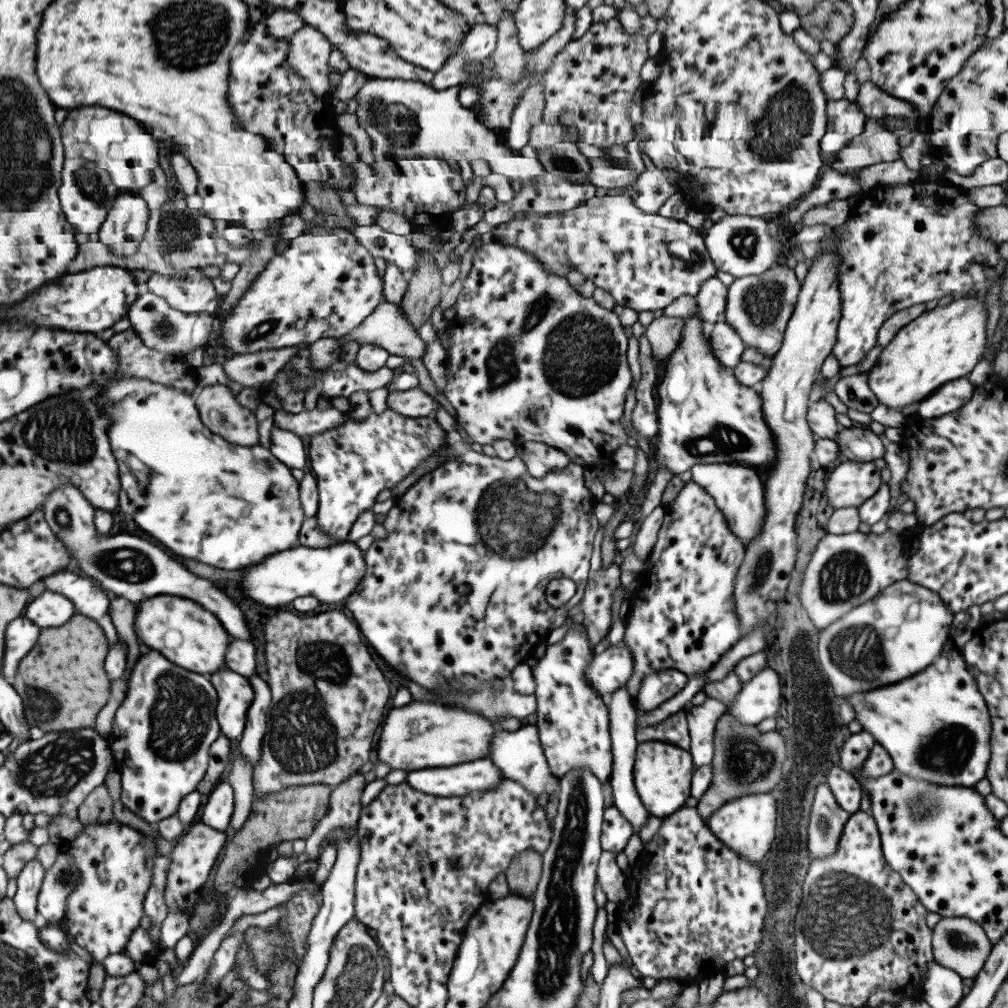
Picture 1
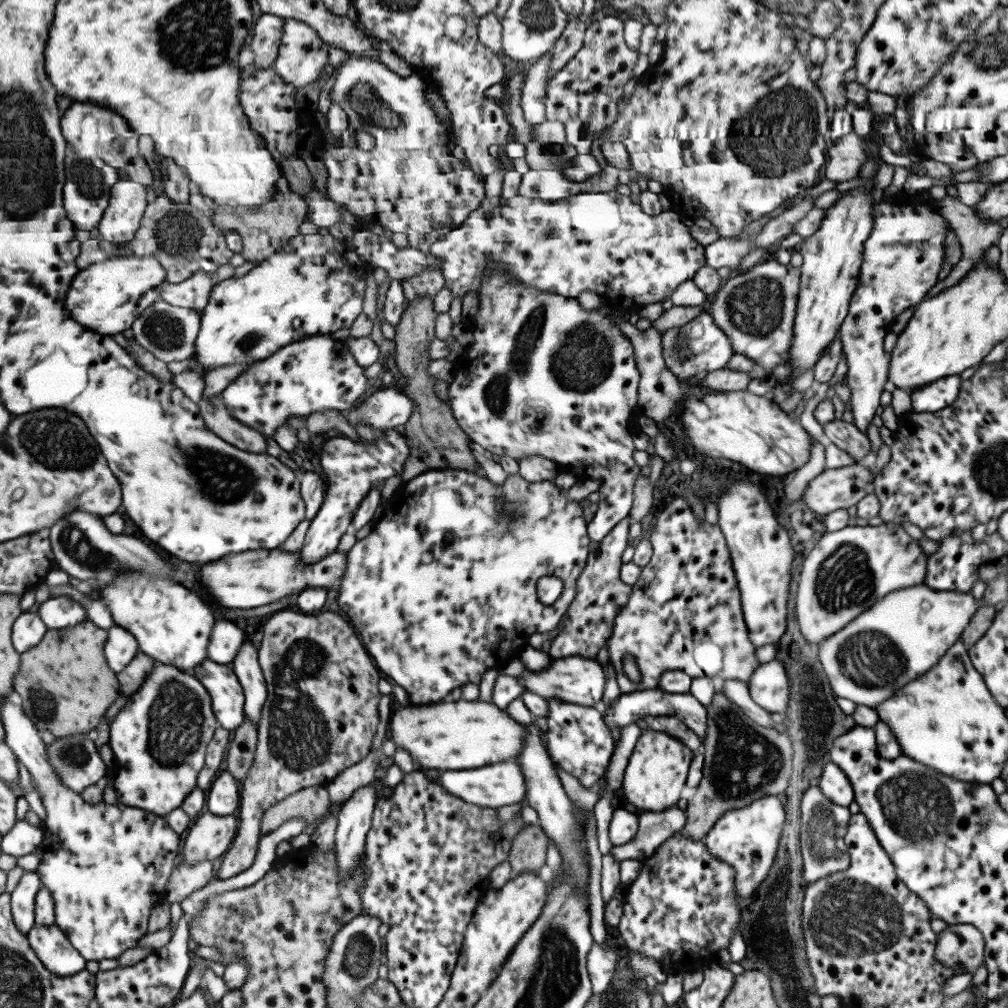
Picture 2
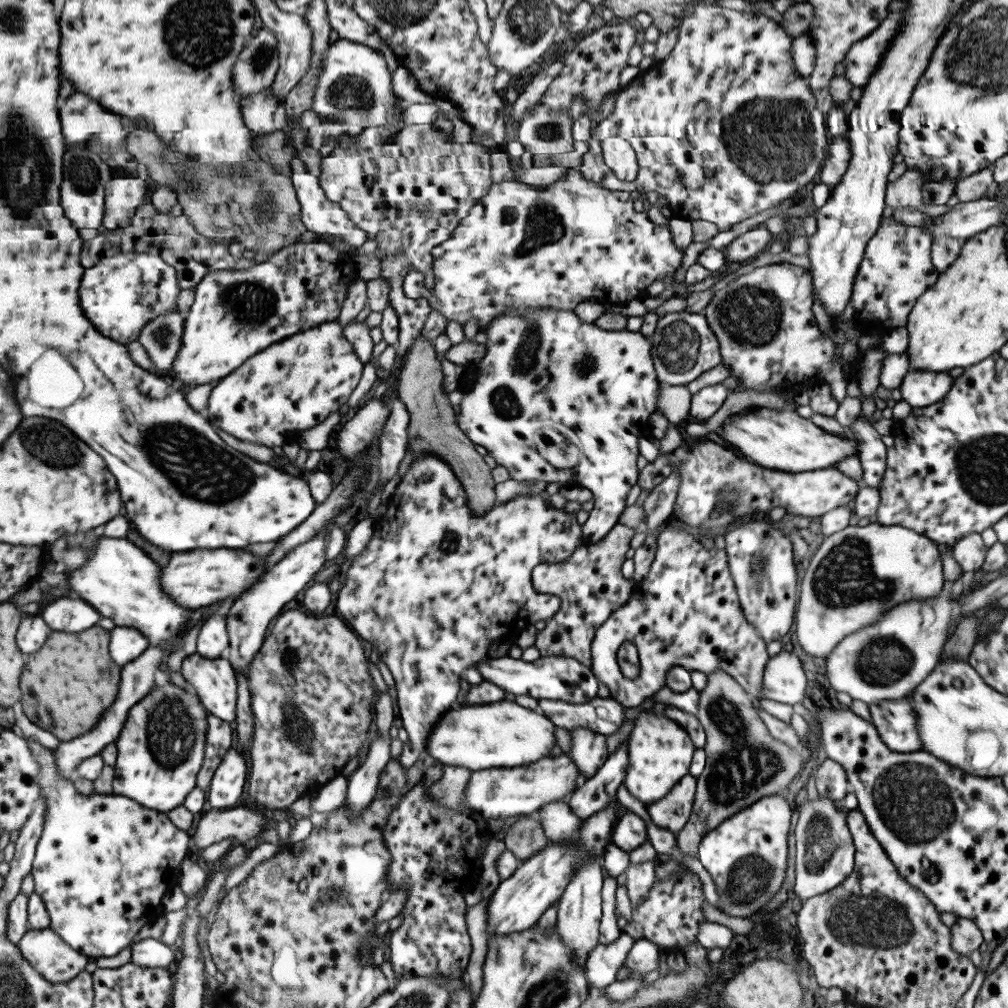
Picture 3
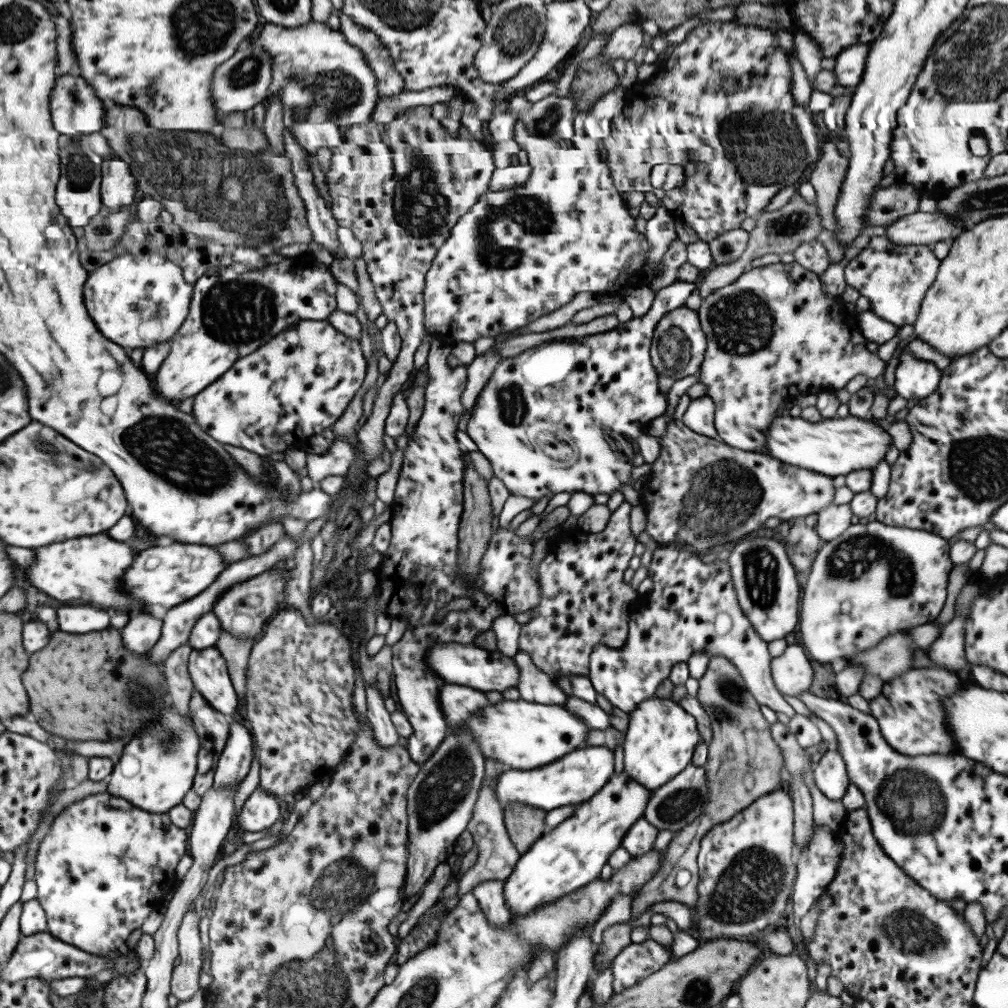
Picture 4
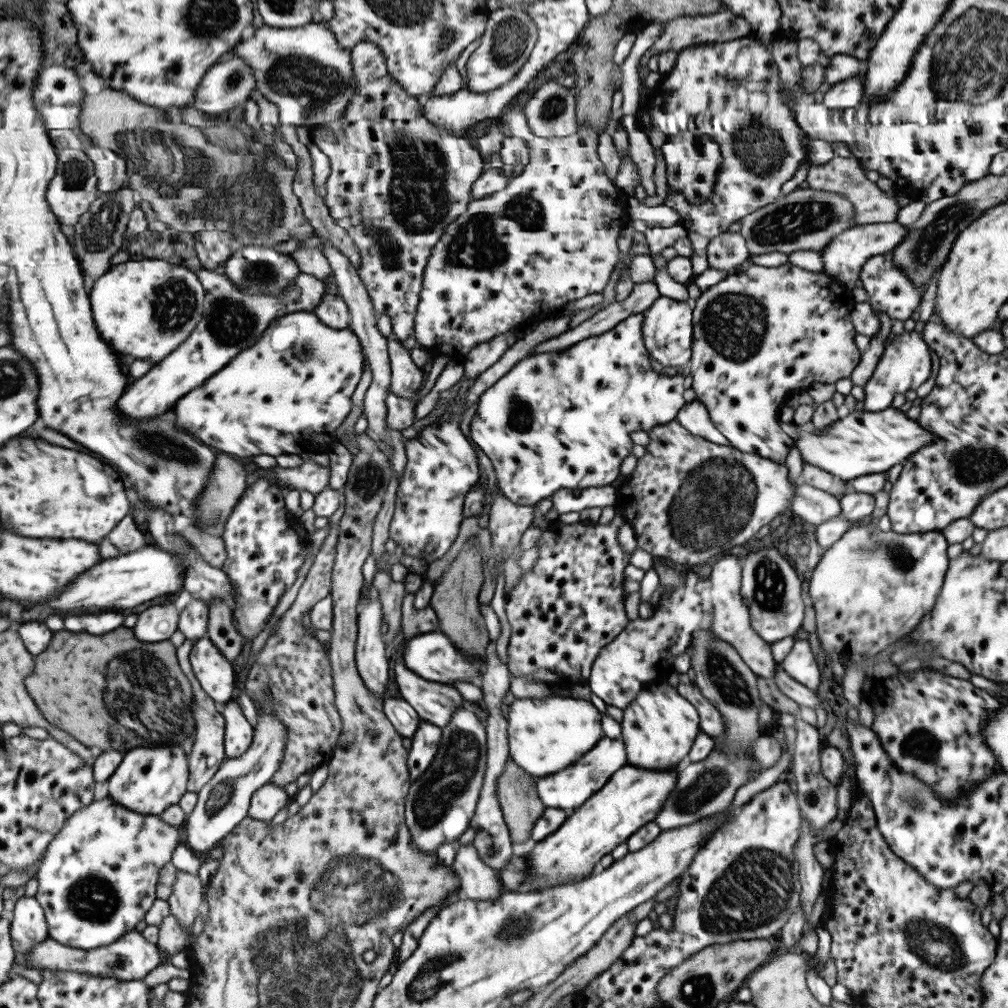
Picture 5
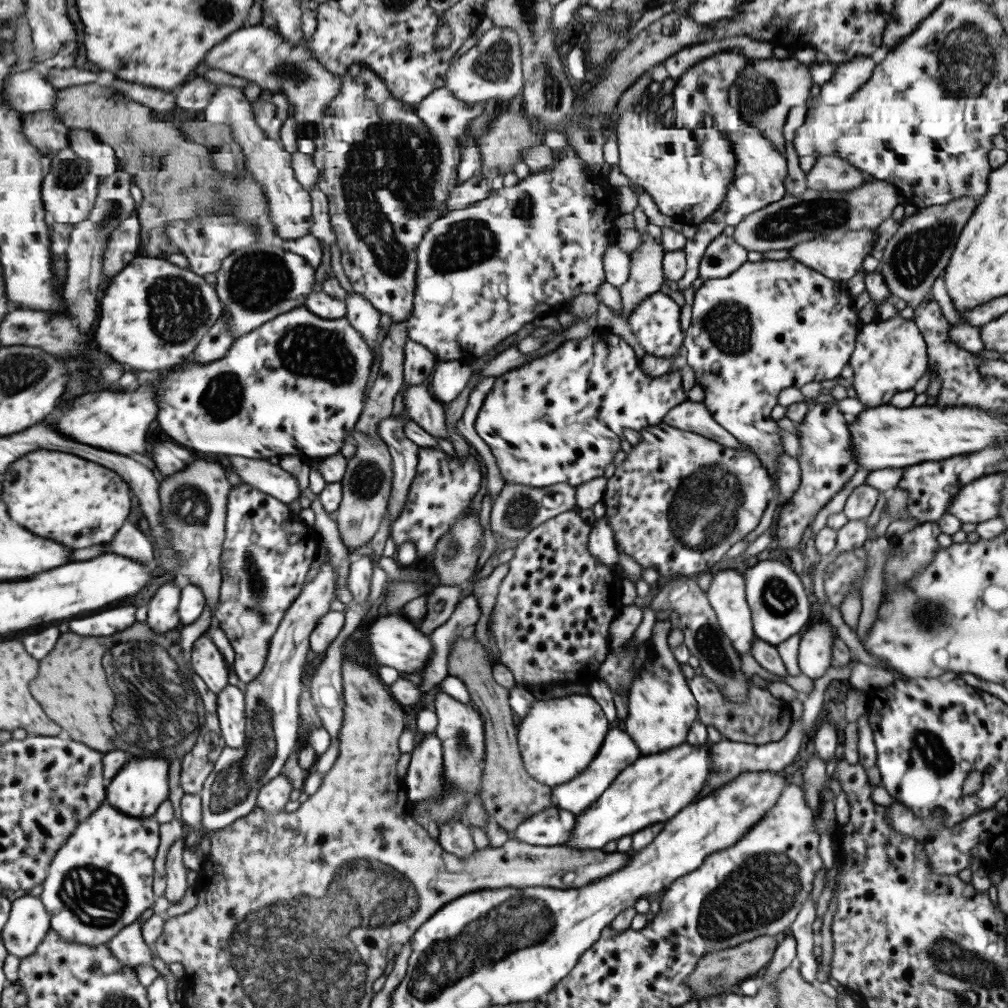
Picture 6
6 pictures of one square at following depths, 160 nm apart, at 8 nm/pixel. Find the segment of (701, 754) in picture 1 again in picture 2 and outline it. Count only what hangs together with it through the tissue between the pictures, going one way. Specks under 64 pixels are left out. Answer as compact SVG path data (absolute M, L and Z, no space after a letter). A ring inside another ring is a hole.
M651 688L639 692L620 694L611 704L603 705L602 702L596 704L596 708L601 711L605 724L608 728L618 726L621 728L627 724L636 722L644 716L663 716L669 715L678 718L688 729L691 729L699 738L704 739L706 729L706 707L697 702L688 692L673 694L662 691L661 689Z

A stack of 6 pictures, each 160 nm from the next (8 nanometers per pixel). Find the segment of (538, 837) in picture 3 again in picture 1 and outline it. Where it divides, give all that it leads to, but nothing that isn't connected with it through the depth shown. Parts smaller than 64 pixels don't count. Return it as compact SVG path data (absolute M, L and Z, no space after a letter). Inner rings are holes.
M531 849L518 852L504 874L509 893L531 899L539 883L540 873L541 855L538 852Z

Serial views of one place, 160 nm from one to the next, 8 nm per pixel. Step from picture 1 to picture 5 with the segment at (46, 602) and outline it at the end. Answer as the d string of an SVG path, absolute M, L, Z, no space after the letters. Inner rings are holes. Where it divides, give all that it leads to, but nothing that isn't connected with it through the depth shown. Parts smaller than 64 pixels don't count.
M105 610L101 614L85 614L85 616L67 616L63 618L65 630L71 632L87 632L87 634L105 634L117 626L121 626L124 616L120 611Z

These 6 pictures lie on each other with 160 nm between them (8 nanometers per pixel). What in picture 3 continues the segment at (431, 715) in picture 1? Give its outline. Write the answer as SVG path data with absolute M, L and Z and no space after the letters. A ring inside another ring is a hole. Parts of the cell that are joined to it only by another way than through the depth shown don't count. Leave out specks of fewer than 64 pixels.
M501 699L483 704L456 704L447 710L447 714L442 714L441 726L435 726L435 730L431 730L425 751L437 763L461 766L472 771L499 767L513 768L550 756L551 747L556 744L555 729L556 726L538 708L524 708L515 701Z

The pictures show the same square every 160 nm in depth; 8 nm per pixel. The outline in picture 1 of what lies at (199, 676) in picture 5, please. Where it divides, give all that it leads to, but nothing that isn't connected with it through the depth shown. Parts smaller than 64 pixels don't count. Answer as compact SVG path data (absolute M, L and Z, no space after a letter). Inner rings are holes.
M227 668L206 676L216 690L214 710L221 734L236 741L245 724L245 711L253 698L253 691L244 676Z

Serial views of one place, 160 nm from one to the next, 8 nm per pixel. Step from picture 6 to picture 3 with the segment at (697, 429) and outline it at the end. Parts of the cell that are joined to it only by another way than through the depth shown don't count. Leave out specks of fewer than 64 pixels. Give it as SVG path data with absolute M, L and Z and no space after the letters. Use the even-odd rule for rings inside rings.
M722 383L711 384L690 396L688 416L690 422L703 423L707 421L723 404L728 396L728 390Z

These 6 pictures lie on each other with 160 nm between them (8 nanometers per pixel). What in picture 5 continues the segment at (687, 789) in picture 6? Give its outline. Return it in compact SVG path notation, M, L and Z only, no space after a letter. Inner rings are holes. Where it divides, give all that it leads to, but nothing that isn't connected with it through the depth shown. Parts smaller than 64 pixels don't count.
M627 764L616 770L581 806L566 813L555 832L534 843L525 857L527 869L525 883L521 883L522 890L539 892L589 877L594 869L598 869L601 857L656 818L674 789L676 778L676 766L673 769L649 770Z

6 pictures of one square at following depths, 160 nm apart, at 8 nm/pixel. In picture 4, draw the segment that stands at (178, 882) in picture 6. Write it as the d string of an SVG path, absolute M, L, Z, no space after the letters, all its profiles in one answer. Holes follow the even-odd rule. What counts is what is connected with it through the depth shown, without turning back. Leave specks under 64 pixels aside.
M194 910L183 913L176 932L179 964L172 968L170 994L177 1002L187 1002L199 992L201 944L198 924L201 917Z

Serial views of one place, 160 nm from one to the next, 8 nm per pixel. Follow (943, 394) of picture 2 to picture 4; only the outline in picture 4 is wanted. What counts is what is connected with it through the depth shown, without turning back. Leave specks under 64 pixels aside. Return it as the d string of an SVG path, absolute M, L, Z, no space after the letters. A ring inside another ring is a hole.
M904 347L900 349L893 368L892 388L896 396L917 402L935 392L939 378L940 370L933 363L913 357Z

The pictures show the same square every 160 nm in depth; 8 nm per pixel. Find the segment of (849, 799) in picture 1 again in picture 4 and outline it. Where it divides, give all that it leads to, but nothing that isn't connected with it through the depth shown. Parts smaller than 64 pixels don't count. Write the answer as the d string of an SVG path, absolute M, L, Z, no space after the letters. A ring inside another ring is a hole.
M836 748L826 750L814 763L812 775L819 792L829 800L840 801L850 781L839 751Z

